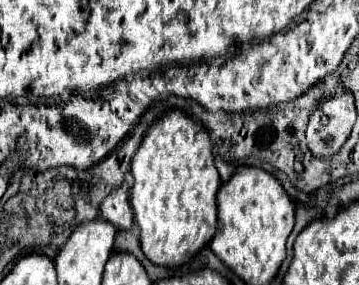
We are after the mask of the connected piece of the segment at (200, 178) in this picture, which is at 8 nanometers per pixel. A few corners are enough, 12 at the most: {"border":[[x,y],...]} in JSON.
{"border":[[171,110],[133,156],[143,254],[187,264],[217,230],[209,132]]}

